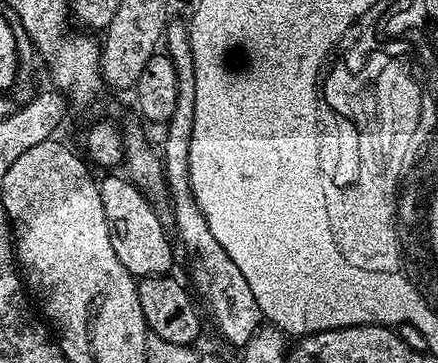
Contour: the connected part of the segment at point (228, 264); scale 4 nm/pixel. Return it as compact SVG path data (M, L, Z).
M167 19L164 33L164 52L165 55L172 58L172 66L176 66L176 78L178 79L176 111L174 111L172 118L164 126L166 137L162 140L162 148L160 144L162 171L165 175L168 189L168 204L174 207L174 228L178 231L179 240L177 240L177 243L180 248L180 243L182 243L182 248L186 251L187 258L190 259L190 276L194 279L195 286L198 287L199 293L197 292L197 295L200 300L200 295L202 295L203 301L201 300L201 303L204 308L204 303L206 303L206 308L210 311L210 316L214 319L214 324L218 327L219 334L230 344L245 346L255 332L263 327L264 317L260 310L260 302L256 302L256 298L252 294L252 286L248 286L248 282L244 279L244 274L240 274L240 266L236 266L236 262L232 262L232 258L228 258L228 250L224 250L224 246L220 246L220 242L216 242L216 238L212 235L212 230L209 228L208 222L192 194L192 182L190 181L190 171L188 170L188 154L190 153L190 143L192 142L192 122L196 114L196 62L192 58L190 26L185 19Z

